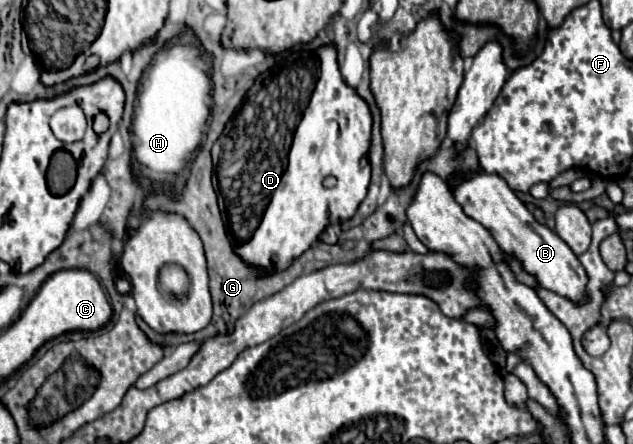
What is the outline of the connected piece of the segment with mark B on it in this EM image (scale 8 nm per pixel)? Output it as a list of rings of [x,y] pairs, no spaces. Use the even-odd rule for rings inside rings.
[[[480,172],[470,180],[464,180],[454,190],[454,198],[470,218],[490,230],[492,238],[508,256],[516,258],[524,266],[524,270],[536,278],[540,288],[552,290],[568,298],[570,302],[584,302],[584,298],[588,298],[588,276],[584,274],[584,268],[580,266],[576,254],[554,230],[540,224],[532,216],[532,212],[520,202],[520,198],[508,188],[508,184],[500,176]]]

